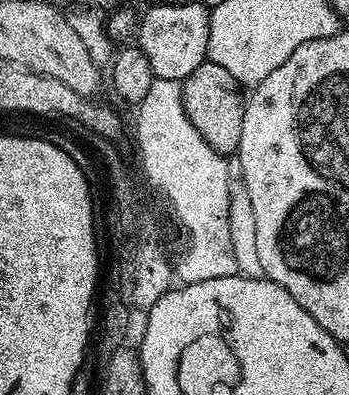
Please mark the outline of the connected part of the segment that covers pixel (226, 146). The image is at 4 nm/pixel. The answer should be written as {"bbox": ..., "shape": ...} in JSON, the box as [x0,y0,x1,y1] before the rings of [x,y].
{"bbox":[182,61,245,157],"shape":[[[210,61],[197,65],[187,79],[182,80],[183,104],[189,121],[209,141],[209,145],[219,155],[231,157],[239,150],[241,141],[241,121],[245,106],[245,95],[239,82],[229,73],[229,69],[221,69],[221,65]]]}

